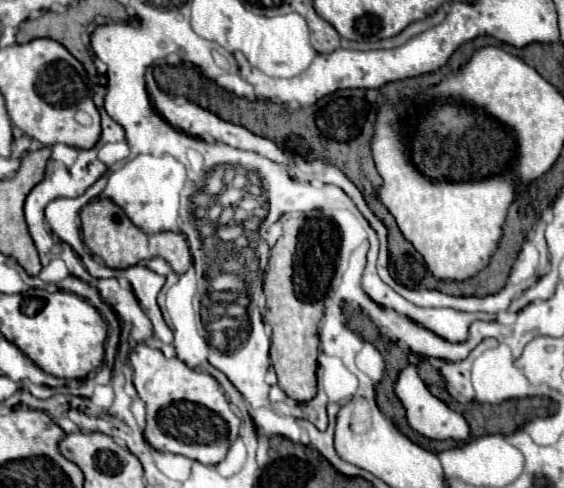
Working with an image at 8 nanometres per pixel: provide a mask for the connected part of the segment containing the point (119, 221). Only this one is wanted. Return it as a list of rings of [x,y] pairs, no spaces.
[[[98,198],[94,202],[88,202],[80,210],[82,220],[82,234],[84,244],[90,248],[94,256],[98,256],[108,268],[130,268],[142,260],[150,258],[164,258],[176,274],[184,274],[192,264],[192,254],[188,248],[188,240],[184,234],[176,232],[160,232],[160,234],[144,234],[140,228],[136,228],[130,218],[108,198]]]

